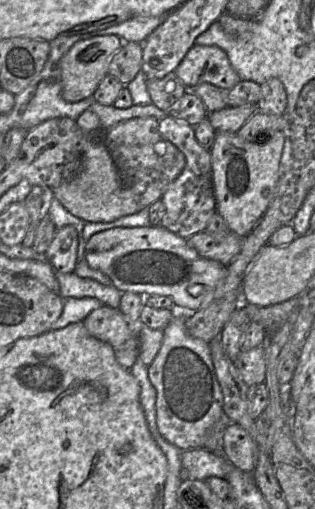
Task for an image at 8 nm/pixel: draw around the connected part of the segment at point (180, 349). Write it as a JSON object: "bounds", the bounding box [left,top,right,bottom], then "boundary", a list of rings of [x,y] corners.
{"bounds":[148,312,223,451],"boundary":[[[177,312],[163,330],[162,345],[148,367],[148,378],[156,390],[156,421],[161,436],[182,451],[205,448],[214,424],[223,415],[223,393],[212,361],[210,344],[191,336],[185,327],[188,312]]]}

